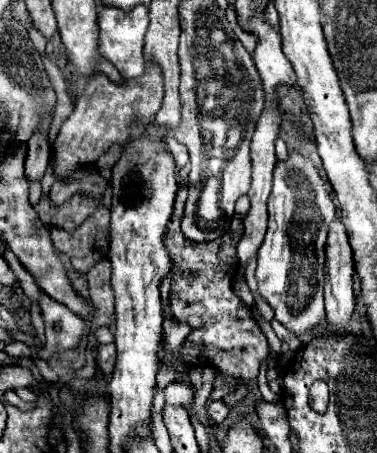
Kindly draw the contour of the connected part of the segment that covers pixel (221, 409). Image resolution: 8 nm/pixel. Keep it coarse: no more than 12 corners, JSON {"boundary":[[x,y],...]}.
{"boundary":[[214,400],[208,406],[208,416],[214,422],[224,422],[230,406],[224,400]]}

